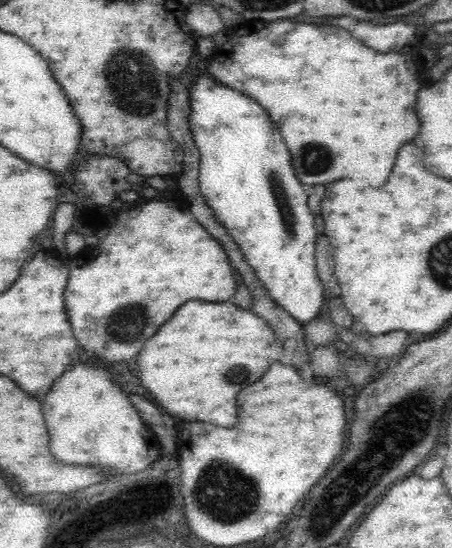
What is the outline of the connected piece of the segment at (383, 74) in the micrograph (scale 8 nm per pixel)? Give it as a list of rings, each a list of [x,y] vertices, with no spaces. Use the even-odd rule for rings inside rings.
[[[288,19],[284,21],[275,20],[271,22],[262,23],[262,27],[258,27],[258,31],[254,33],[246,33],[246,29],[238,28],[233,37],[230,37],[229,41],[218,51],[222,49],[236,49],[240,47],[240,55],[238,55],[238,61],[230,63],[230,61],[216,61],[216,55],[234,55],[234,53],[214,53],[214,61],[208,65],[208,71],[213,79],[218,80],[219,84],[226,86],[227,88],[238,89],[244,95],[250,95],[254,97],[260,105],[264,105],[272,117],[272,121],[284,131],[284,139],[292,151],[292,157],[294,157],[294,167],[296,167],[296,173],[300,177],[302,183],[306,185],[329,185],[330,183],[336,183],[336,181],[342,181],[344,177],[348,177],[350,181],[356,181],[360,183],[360,187],[366,187],[366,189],[378,189],[388,181],[392,169],[394,169],[394,161],[396,161],[396,155],[398,155],[398,149],[402,149],[402,145],[410,143],[418,133],[420,133],[420,121],[418,121],[418,115],[416,115],[416,95],[418,95],[418,89],[422,87],[422,73],[424,73],[424,61],[421,61],[421,57],[416,58],[414,62],[411,62],[410,56],[404,54],[398,55],[398,53],[376,53],[374,49],[368,49],[366,45],[362,45],[358,39],[354,39],[346,29],[338,29],[338,27],[330,27],[330,25],[302,25],[302,23],[290,23]],[[408,65],[418,65],[418,73],[412,71],[412,67]]]

